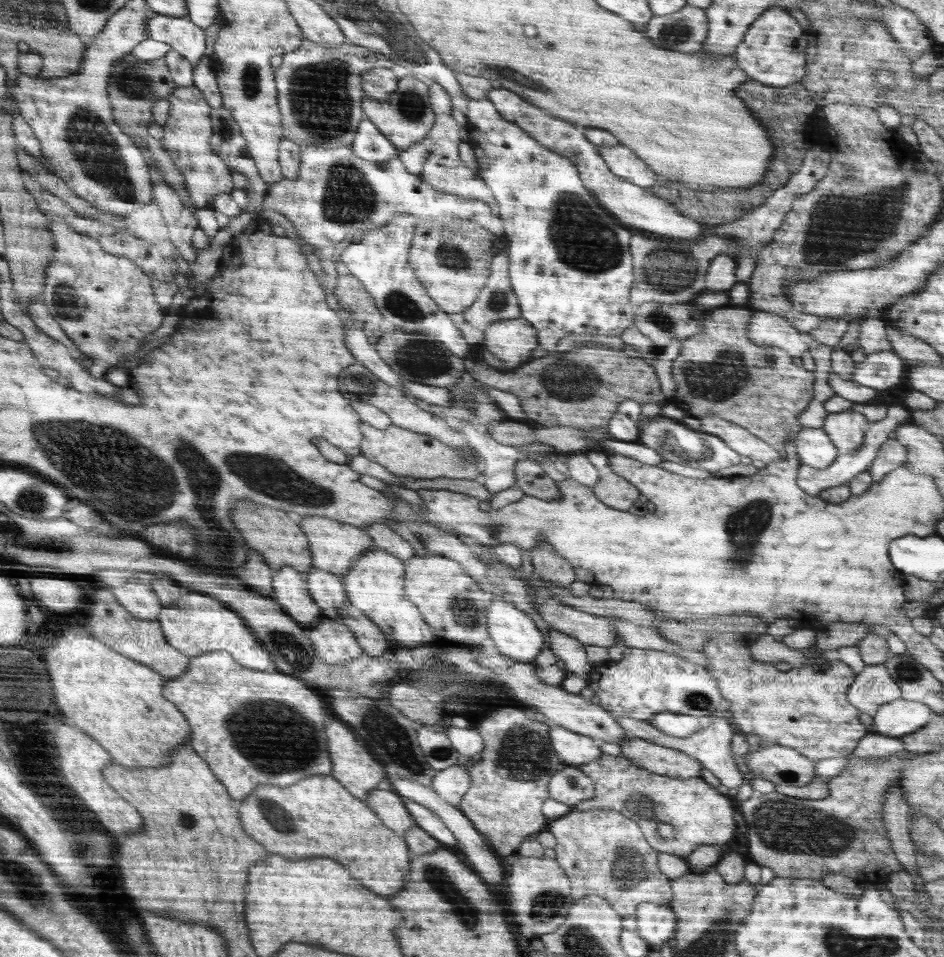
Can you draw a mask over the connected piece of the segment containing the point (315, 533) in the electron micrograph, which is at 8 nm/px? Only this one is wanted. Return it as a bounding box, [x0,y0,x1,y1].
[295,515,378,578]

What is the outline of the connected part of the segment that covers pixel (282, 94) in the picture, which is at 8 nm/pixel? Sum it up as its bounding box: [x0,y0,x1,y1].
[275,40,395,148]

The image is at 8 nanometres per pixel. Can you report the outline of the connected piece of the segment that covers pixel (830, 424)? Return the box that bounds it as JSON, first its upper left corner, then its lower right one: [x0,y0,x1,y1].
[822,404,870,454]

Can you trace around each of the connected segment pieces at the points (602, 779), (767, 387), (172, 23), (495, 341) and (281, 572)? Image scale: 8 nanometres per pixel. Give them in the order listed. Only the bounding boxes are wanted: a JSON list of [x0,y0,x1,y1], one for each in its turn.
[[570,753,734,858],[671,305,816,451],[149,13,206,66],[476,317,539,372],[272,566,323,627]]

